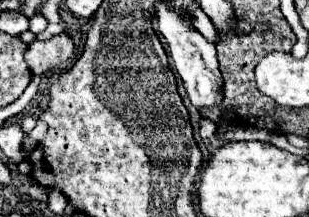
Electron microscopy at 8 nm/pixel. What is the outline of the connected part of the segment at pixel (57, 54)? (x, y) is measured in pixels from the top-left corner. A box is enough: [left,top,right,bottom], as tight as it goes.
[25,33,73,75]

